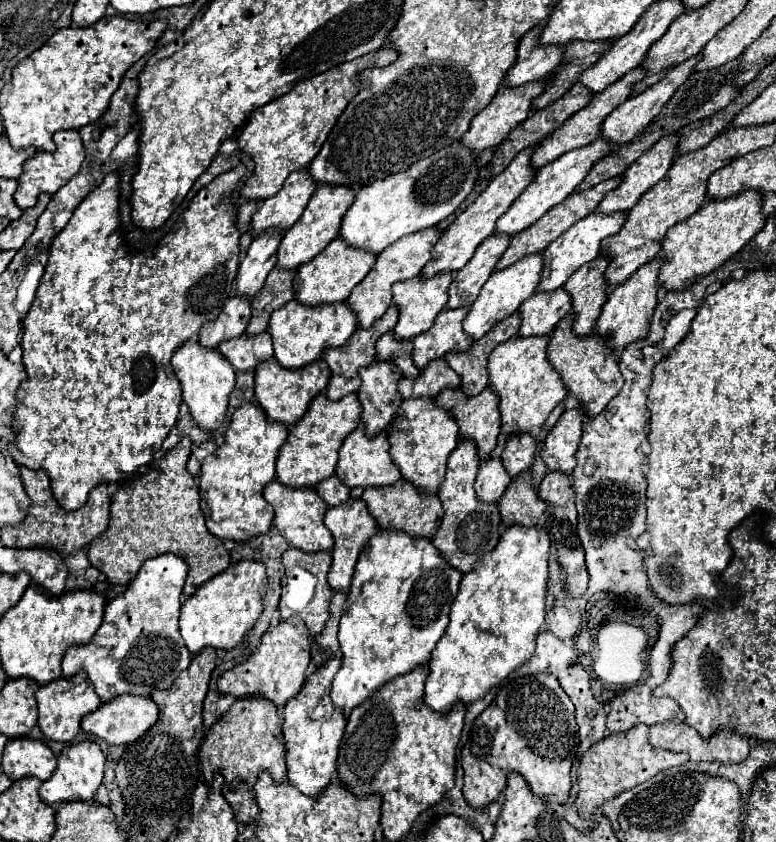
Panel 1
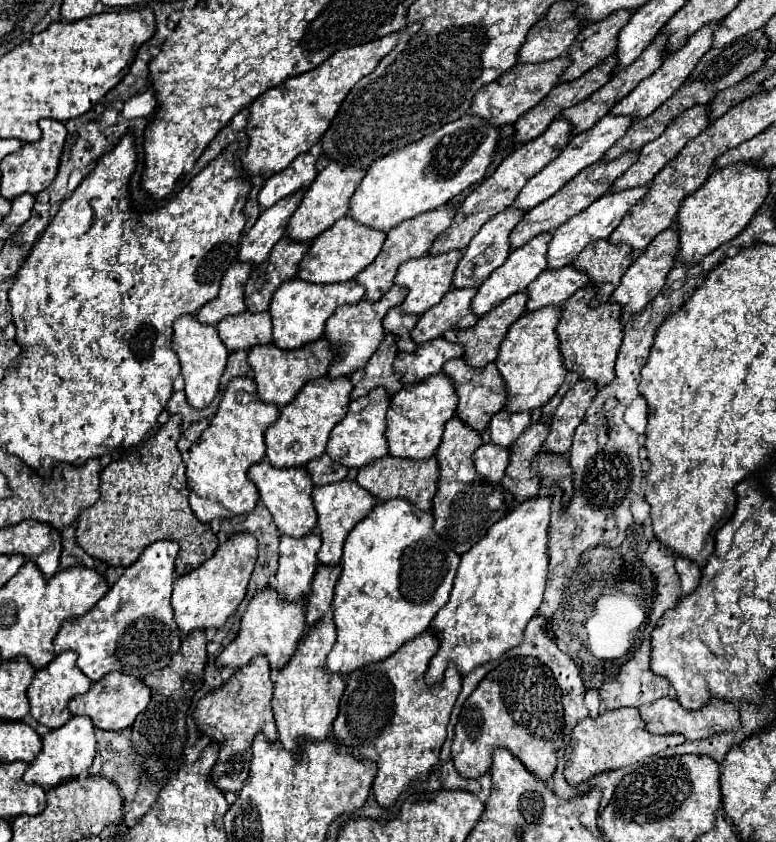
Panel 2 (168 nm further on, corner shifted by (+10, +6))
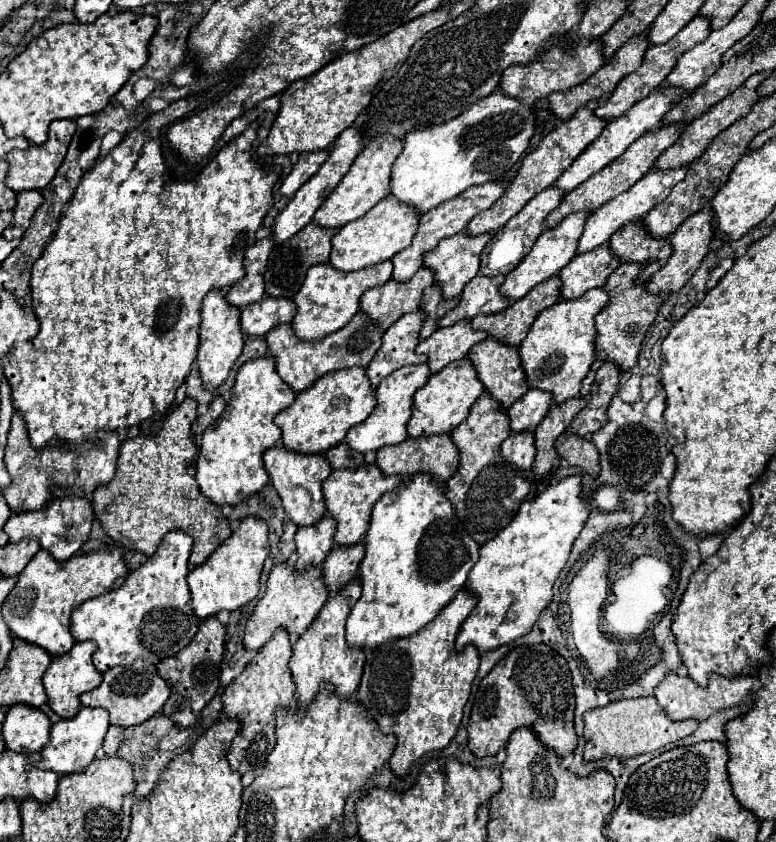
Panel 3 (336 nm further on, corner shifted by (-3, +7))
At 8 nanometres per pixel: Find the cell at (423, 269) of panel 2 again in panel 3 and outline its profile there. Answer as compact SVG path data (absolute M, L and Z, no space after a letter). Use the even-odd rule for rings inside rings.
M458 233L454 237L442 239L436 249L428 251L424 255L424 267L434 271L434 281L440 287L442 299L454 299L462 293L462 287L476 277L478 267L480 267L480 253L484 245L492 239L492 235L478 235L478 237L468 237L464 233Z

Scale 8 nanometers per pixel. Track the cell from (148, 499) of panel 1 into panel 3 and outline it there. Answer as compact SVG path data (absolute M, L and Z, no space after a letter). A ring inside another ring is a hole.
M186 397L184 403L178 405L178 407L174 407L160 423L152 423L152 425L148 427L148 421L146 421L146 425L140 425L140 431L134 433L134 435L130 435L130 437L120 445L120 457L118 457L118 465L116 465L116 475L114 475L114 479L112 479L106 487L98 487L98 489L94 491L92 505L94 505L94 515L96 515L96 519L100 521L102 529L106 531L106 535L110 535L110 537L112 537L118 545L122 545L124 549L140 551L140 553L152 557L152 553L158 549L158 545L160 545L160 541L162 541L162 537L164 537L166 533L170 533L170 531L184 531L184 533L188 533L188 535L194 539L190 563L192 563L192 565L202 565L202 563L230 537L232 531L230 531L228 519L222 515L220 507L212 505L210 501L206 501L206 497L202 497L202 493L200 493L200 489L198 489L198 483L196 483L196 457L198 457L198 447L196 447L196 443L194 443L194 439L192 439L192 431L190 431L190 429L192 429L192 423L196 421L196 407L198 407L198 403L196 403L194 399L190 399L190 397Z

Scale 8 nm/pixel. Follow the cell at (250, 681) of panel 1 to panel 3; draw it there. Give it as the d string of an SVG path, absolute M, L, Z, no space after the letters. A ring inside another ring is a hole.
M276 565L270 571L266 595L258 601L252 617L246 623L244 633L244 649L258 651L264 643L270 641L270 637L276 633L276 629L286 629L292 643L310 627L310 623L316 619L324 603L328 601L328 589L322 581L320 569L306 569L306 573L298 573L294 567L288 565Z

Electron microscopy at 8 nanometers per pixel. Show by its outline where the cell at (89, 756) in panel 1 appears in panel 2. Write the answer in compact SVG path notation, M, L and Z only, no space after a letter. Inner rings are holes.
M71 716L61 728L49 730L43 736L43 748L25 770L23 780L29 784L39 784L43 788L53 788L71 778L87 774L89 766L93 764L93 758L95 758L95 726L91 718Z

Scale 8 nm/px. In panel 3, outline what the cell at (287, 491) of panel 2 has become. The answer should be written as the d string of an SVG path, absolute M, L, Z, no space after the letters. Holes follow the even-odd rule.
M276 445L264 453L264 467L270 475L274 489L278 491L282 499L286 515L298 527L314 525L324 517L326 509L324 509L324 499L322 499L322 483L332 473L324 455L296 455L284 449L282 445Z

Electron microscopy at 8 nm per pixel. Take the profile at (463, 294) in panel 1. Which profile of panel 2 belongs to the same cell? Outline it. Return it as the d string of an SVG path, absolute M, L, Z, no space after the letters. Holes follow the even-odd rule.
M507 208L503 212L499 212L497 216L493 216L477 234L475 238L469 242L457 270L455 270L455 280L453 280L453 286L455 288L469 288L469 286L475 286L479 288L487 276L491 276L491 272L495 268L499 268L507 256L511 254L511 242L509 242L509 234L511 230L519 224L519 220L525 216L523 210L517 210L517 208Z

